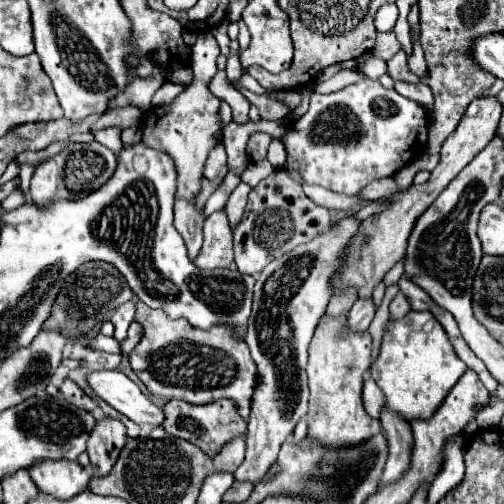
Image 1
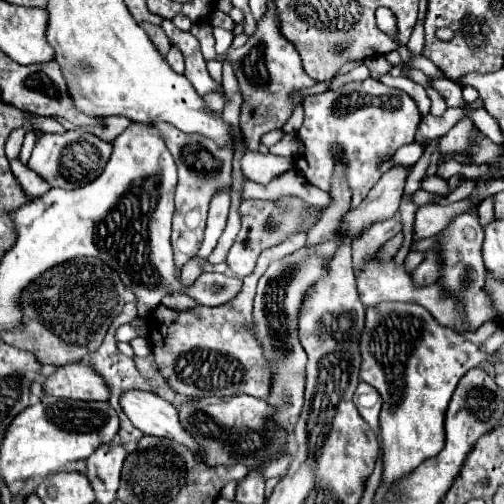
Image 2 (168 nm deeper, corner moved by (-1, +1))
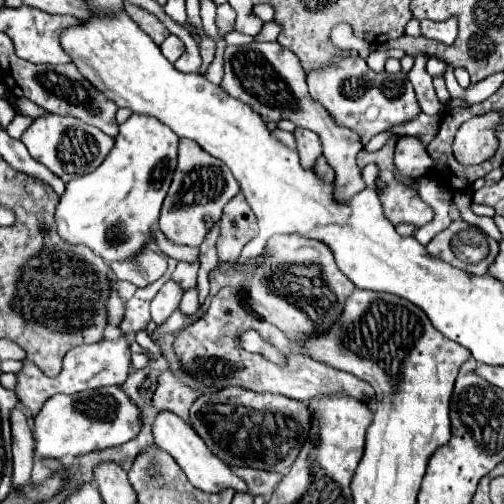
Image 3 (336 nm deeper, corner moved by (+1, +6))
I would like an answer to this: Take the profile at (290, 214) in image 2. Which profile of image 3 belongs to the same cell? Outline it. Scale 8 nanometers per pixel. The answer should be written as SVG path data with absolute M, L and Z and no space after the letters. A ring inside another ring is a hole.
M239 192L223 208L221 234L217 240L219 260L233 264L239 258L243 246L255 236L257 236L257 218L253 216L253 210L249 208L245 196L241 196Z

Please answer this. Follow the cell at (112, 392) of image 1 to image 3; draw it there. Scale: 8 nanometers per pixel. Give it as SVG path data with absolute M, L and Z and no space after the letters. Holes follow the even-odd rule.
M161 410L161 412L155 416L151 430L153 430L155 442L157 442L165 452L169 452L169 454L177 460L177 464L183 468L183 472L187 474L189 482L191 482L195 488L205 490L205 492L219 492L219 490L223 490L223 488L227 488L227 486L231 486L231 488L235 488L235 490L247 490L247 484L245 484L241 478L237 478L237 476L231 472L231 468L229 468L223 460L219 460L219 458L205 446L205 442L201 440L201 436L197 436L197 432L195 432L181 416L177 416L175 412L171 412L171 410Z

